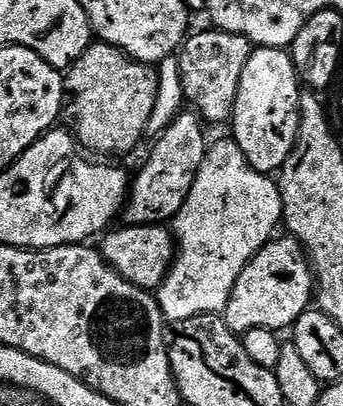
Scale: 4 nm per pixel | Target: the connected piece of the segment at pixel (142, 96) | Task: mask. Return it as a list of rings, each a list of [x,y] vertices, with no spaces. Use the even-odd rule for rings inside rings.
[[[94,43],[89,46],[87,51],[83,51],[83,55],[69,66],[67,72],[64,74],[65,78],[65,99],[63,106],[63,125],[68,133],[73,136],[74,141],[82,150],[93,153],[129,153],[137,144],[140,143],[141,137],[146,136],[145,128],[147,127],[147,119],[151,119],[151,111],[155,107],[155,99],[159,96],[159,72],[154,66],[144,65],[142,61],[133,61],[123,50],[115,48],[114,45],[106,45],[104,43]]]

